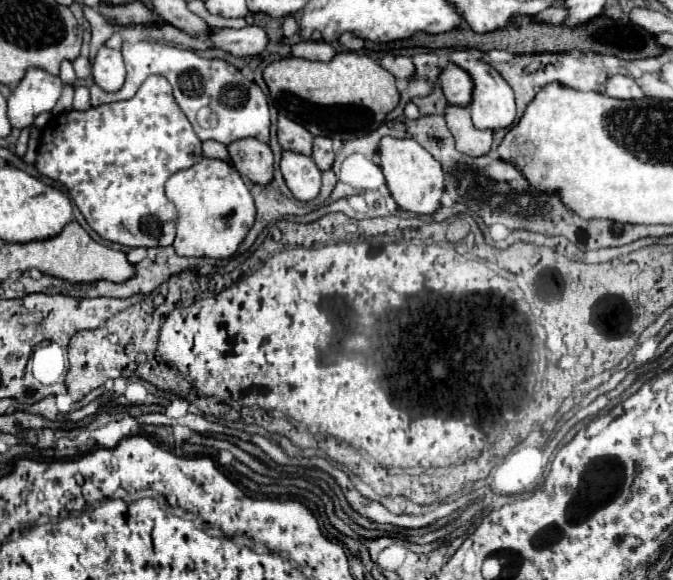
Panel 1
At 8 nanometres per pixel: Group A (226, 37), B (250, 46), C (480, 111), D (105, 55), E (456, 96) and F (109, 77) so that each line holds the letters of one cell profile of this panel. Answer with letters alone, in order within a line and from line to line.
A B
C
D F
E

